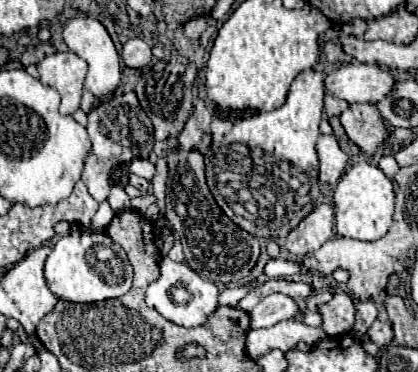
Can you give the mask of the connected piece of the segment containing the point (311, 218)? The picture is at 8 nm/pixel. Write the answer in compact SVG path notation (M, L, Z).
M323 203L317 205L289 235L287 235L287 251L295 257L301 259L303 255L309 255L317 251L323 243L327 243L333 237L333 223L335 223L335 213L333 207Z

